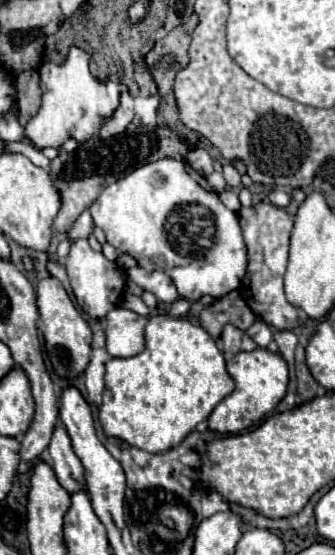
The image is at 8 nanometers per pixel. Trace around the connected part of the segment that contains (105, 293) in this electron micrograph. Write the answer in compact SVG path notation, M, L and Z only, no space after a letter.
M74 240L72 248L66 256L66 272L68 272L76 302L88 316L102 320L102 318L106 318L106 314L112 308L116 308L122 302L124 284L126 284L124 270L116 262L106 260L102 252L94 252L90 248L88 240Z

